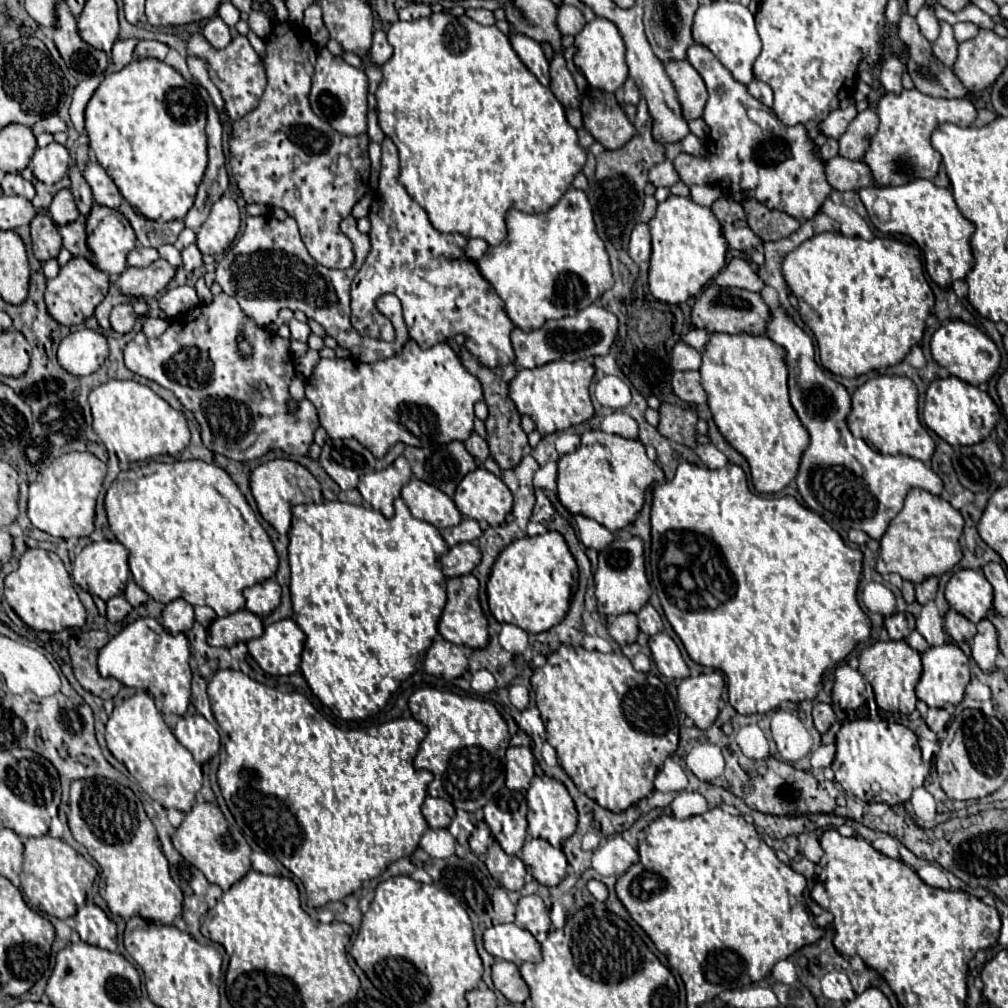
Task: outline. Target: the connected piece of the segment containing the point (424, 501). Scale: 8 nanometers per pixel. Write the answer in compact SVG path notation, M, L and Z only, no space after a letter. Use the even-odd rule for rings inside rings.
M412 478L402 488L402 500L406 502L414 518L430 522L436 528L452 528L462 520L456 504L442 490L422 480Z

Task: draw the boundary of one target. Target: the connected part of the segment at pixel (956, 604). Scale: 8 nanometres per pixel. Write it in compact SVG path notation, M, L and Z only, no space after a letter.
M958 570L946 584L946 600L950 608L978 624L992 608L992 586L982 572Z

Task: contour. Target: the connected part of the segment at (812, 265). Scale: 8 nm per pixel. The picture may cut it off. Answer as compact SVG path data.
M824 232L792 250L782 262L782 274L798 298L804 324L814 332L822 366L842 378L856 378L870 370L900 364L910 348L922 340L926 318L934 308L934 294L924 276L920 250L894 238L874 238L866 242L838 232Z

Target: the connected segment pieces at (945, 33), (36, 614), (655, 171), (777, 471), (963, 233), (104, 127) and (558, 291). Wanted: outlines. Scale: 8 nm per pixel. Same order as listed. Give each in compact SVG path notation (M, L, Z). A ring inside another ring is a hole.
M942 22L942 28L940 28L940 36L938 40L932 44L932 52L934 56L944 62L946 66L954 66L956 62L956 56L958 56L958 42L954 40L954 34L952 34L952 26Z
M28 548L18 570L8 574L4 581L4 596L18 618L34 630L60 632L64 628L80 628L86 622L86 610L74 590L74 582L66 572L62 560L48 550Z
M670 160L654 166L650 172L648 172L648 180L654 184L654 186L672 186L676 184L680 178L672 166Z
M714 332L706 342L700 364L702 386L708 394L708 406L712 410L714 422L722 432L722 436L748 460L752 472L752 484L758 492L764 494L780 492L788 486L790 480L794 480L802 450L806 450L810 442L806 428L798 422L798 416L790 406L788 366L784 362L784 356L786 356L784 348L772 342L768 336L754 336L746 332L740 334Z
M914 180L904 186L868 186L860 188L860 200L868 210L868 216L872 224L882 230L882 232L892 232L892 234L906 234L910 236L920 250L924 252L926 258L926 270L930 278L946 288L954 280L964 280L966 274L974 266L974 256L970 250L970 238L974 232L972 222L968 222L962 212L958 210L952 192L946 188L938 188L930 180ZM874 200L886 200L890 204L890 220L880 222L872 210Z
M134 60L102 80L86 106L86 128L90 150L134 210L160 222L188 214L206 170L206 100L190 80L162 60Z
M570 188L546 214L526 214L510 208L506 222L506 240L490 248L486 258L478 260L478 268L504 300L506 314L516 328L534 330L546 320L574 316L614 284L604 242L594 230L592 208L582 190Z

